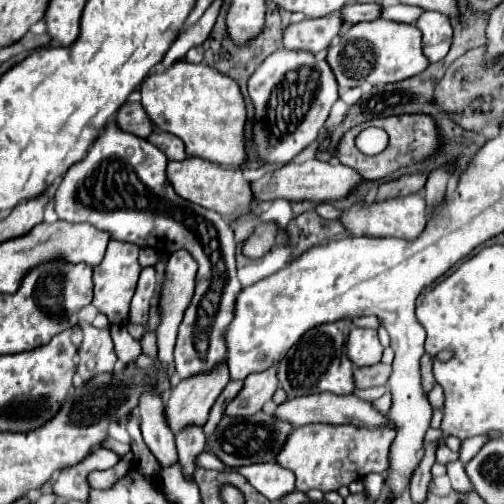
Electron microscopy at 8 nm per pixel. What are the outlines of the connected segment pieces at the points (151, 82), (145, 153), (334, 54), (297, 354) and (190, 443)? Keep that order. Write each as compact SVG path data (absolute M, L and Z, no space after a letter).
M179 60L163 74L153 74L141 88L141 104L155 126L185 142L189 156L199 156L225 168L239 168L247 162L245 122L247 108L243 94L231 78L207 64L187 64Z
M111 120L105 126L103 134L95 140L95 146L91 146L91 150L87 152L87 158L83 158L83 162L77 162L63 176L53 200L55 200L55 214L59 220L71 222L71 224L87 222L99 230L107 230L115 240L131 242L141 248L149 246L159 252L165 250L173 254L175 250L185 248L197 260L199 272L197 272L195 296L179 326L179 338L175 344L175 370L177 370L179 380L185 380L197 374L211 372L217 364L225 360L227 348L223 346L223 332L233 318L231 310L233 310L241 284L235 272L237 270L235 268L235 238L233 238L231 226L217 212L195 206L191 202L183 202L183 198L179 198L175 190L169 186L165 168L167 168L167 156L163 156L157 150L157 146L151 146L151 142L147 142L145 138L119 130L119 124Z
M377 18L371 22L359 22L351 26L339 42L329 48L327 62L343 88L361 86L363 82L371 84L391 84L405 80L423 72L429 66L429 60L423 54L421 32L413 24L401 24L385 18Z
M349 320L333 322L325 326L317 326L303 334L303 338L287 352L287 356L279 362L279 386L287 392L287 398L297 398L303 394L351 394L353 384L353 364L347 358L347 336L349 336Z
M191 426L185 428L183 432L179 432L175 436L177 442L177 452L179 452L179 466L181 472L185 474L185 480L193 480L193 474L197 470L197 456L203 452L205 448L205 434L199 426Z

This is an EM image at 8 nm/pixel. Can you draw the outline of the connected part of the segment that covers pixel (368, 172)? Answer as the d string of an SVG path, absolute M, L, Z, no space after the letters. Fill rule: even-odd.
M403 114L403 116L389 116L389 118L375 118L375 120L369 120L369 122L363 122L355 128L351 128L349 132L345 132L345 136L339 140L339 144L335 146L337 150L337 160L343 164L343 166L349 166L353 170L359 172L359 176L367 178L367 180L377 180L377 178L385 178L389 174L393 174L395 170L399 170L401 166L407 166L407 164L413 164L413 162L419 162L419 160L425 160L427 156L431 156L437 146L439 146L439 136L437 136L437 128L435 128L435 122L433 118L429 116L423 116L423 114ZM369 126L381 126L387 134L389 134L389 144L387 148L377 154L377 156L365 156L359 152L359 148L355 146L355 138L361 130L369 128Z

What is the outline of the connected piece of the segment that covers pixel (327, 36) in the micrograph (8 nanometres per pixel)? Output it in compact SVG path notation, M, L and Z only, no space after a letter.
M339 12L323 18L307 18L285 28L283 46L289 50L309 50L317 54L331 44L331 40L339 34L341 28L343 18L339 18Z

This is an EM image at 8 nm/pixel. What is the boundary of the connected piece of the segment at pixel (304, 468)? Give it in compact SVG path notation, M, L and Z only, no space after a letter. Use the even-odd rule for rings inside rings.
M309 424L299 426L287 438L283 450L277 454L277 462L289 468L297 476L297 490L337 490L349 486L355 480L365 478L371 472L383 474L387 470L387 454L395 430L391 428L357 428L357 426L331 426L331 424Z

